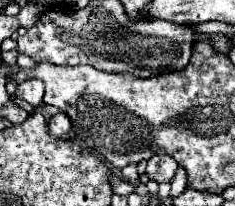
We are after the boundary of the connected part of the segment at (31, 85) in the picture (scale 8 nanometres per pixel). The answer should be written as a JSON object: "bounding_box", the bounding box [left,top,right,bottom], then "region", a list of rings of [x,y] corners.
{"bounding_box":[16,79,44,107],"region":[[[30,79],[16,87],[16,97],[28,101],[32,107],[38,107],[42,103],[42,95],[44,95],[44,87],[42,87],[42,81],[38,79]]]}

